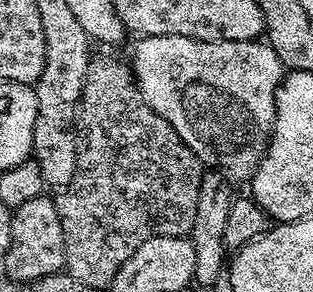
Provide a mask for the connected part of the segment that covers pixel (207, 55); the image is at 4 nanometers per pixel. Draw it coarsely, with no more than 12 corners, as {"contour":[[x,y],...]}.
{"contour":[[141,36],[141,98],[209,170],[252,177],[283,65],[260,39]]}

